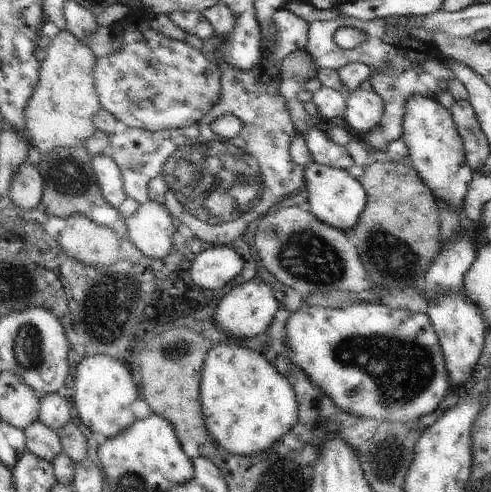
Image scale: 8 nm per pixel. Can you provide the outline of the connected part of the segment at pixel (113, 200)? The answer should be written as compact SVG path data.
M106 152L94 156L90 164L104 200L118 208L128 197L123 187L123 178L119 166Z

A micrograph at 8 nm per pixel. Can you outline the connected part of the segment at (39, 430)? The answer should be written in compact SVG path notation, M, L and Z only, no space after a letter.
M36 419L30 426L23 430L25 432L25 445L34 456L42 460L52 462L62 451L61 440L57 431L52 430Z

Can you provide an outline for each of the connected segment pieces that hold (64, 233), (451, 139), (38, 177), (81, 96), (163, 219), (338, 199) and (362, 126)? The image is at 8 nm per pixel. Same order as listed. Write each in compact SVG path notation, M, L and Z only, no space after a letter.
M70 214L64 218L65 226L59 232L58 240L61 249L68 254L72 262L86 264L86 266L94 266L94 268L106 268L110 264L114 264L121 256L120 238L111 228L100 226L94 220L90 220L84 214Z
M410 96L406 102L401 138L409 151L407 162L418 173L436 199L438 208L448 208L462 215L465 209L464 198L473 176L468 166L462 137L456 130L452 113L437 100L424 96Z
M28 159L24 160L24 164L18 168L16 176L10 182L9 198L22 210L32 210L40 204L43 190L43 176L38 167Z
M66 29L52 39L50 48L45 51L46 58L41 62L38 84L24 108L31 146L35 146L41 154L48 154L54 148L84 147L84 142L97 129L92 122L100 108L94 88L97 58L88 45L82 44Z
M149 200L127 220L128 239L148 258L174 255L172 236L177 229L172 220L164 204Z
M314 161L305 167L305 184L307 190L306 208L326 226L342 230L342 232L354 232L354 226L358 224L358 216L366 206L366 191L357 178L350 175L348 170L334 168Z
M360 87L347 94L347 106L344 118L351 125L355 134L370 132L380 124L384 116L384 100L373 90Z

